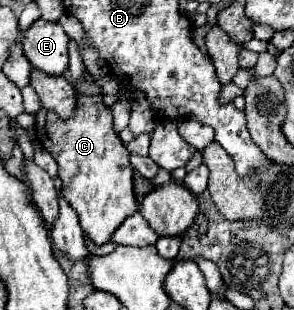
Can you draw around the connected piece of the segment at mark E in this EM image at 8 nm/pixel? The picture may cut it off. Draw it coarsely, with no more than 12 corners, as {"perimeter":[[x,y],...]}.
{"perimeter":[[35,21],[23,33],[29,63],[63,75],[69,37],[59,23]]}

